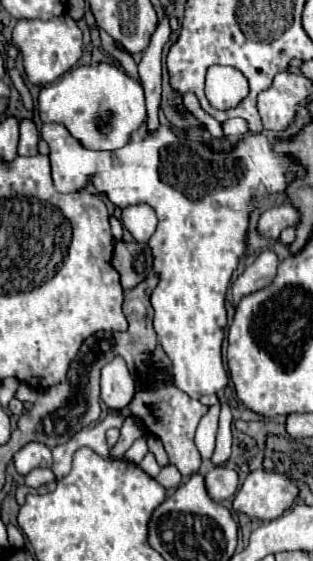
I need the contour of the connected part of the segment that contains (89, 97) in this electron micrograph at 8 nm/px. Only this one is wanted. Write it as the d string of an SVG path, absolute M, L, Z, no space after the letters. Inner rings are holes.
M110 63L74 67L58 81L42 87L38 97L38 109L42 123L64 123L72 137L76 137L86 149L112 151L130 141L130 135L146 121L144 89L120 67ZM100 119L108 119L108 131L102 131Z

